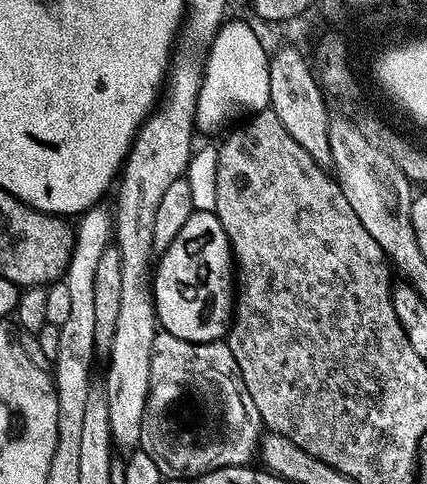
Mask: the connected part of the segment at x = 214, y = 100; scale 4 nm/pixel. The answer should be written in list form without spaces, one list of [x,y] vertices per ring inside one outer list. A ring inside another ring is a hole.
[[[225,21],[203,59],[203,78],[197,94],[195,129],[216,130],[239,114],[259,112],[270,106],[269,55],[247,21]],[[248,110],[248,111],[247,111]]]

